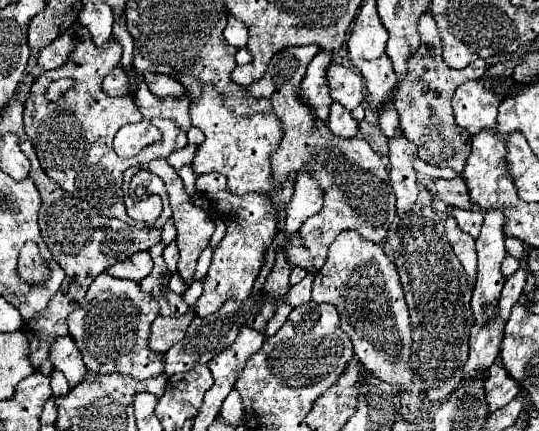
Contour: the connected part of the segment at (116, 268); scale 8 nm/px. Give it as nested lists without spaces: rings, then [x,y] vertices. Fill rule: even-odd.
[[[140,251],[140,253],[130,255],[128,259],[112,265],[108,269],[108,275],[120,277],[120,279],[142,281],[150,271],[152,271],[152,257],[150,257],[148,251]]]

